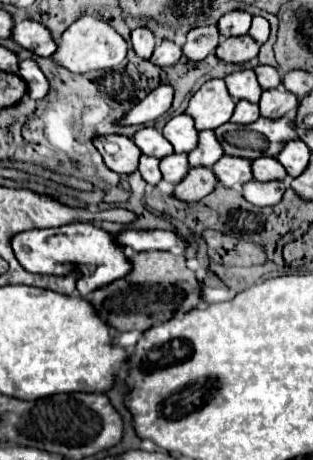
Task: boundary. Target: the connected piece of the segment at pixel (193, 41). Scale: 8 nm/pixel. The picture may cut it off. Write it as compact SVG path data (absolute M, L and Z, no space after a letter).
M202 25L202 27L194 27L188 33L188 41L182 47L184 55L192 61L200 61L206 55L210 55L216 45L220 41L220 31L216 25Z

